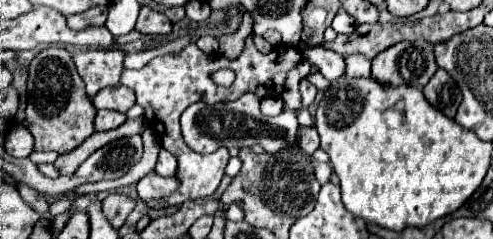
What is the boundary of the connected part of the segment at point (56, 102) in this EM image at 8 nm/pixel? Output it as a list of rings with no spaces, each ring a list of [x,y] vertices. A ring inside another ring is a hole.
[[[45,48],[29,64],[27,92],[37,96],[27,96],[27,124],[35,138],[35,150],[53,150],[57,154],[67,154],[85,142],[93,132],[95,106],[83,90],[83,80],[75,70],[75,62],[65,48]]]

